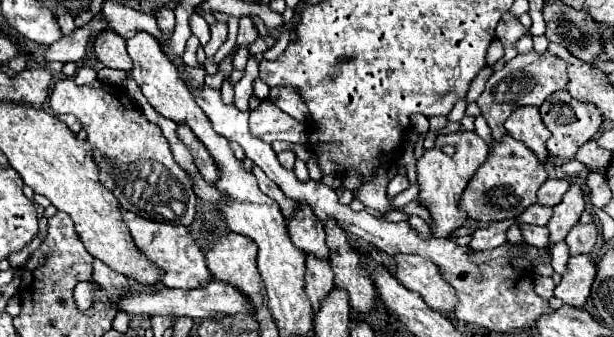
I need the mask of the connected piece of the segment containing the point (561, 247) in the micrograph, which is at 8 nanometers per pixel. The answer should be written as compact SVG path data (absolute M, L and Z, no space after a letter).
M559 241L559 243L555 243L549 251L551 251L551 255L553 255L553 269L555 269L555 273L563 275L563 273L565 273L565 267L567 267L567 259L571 257L567 243L565 243L565 241Z

